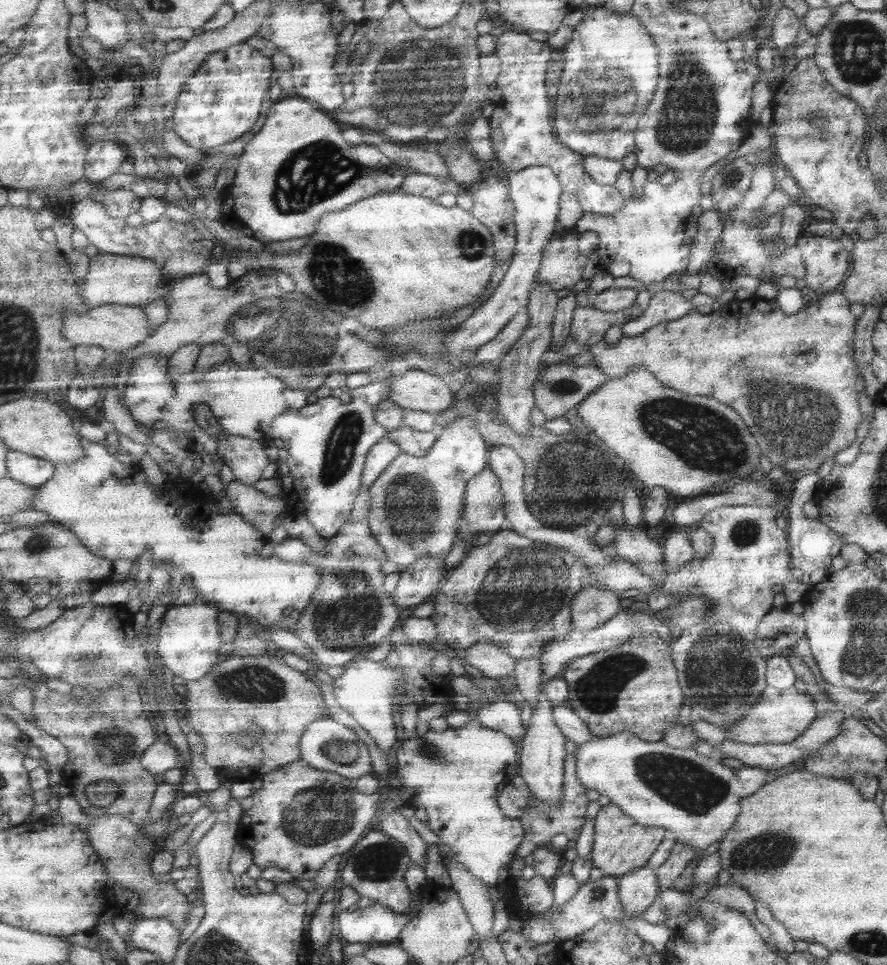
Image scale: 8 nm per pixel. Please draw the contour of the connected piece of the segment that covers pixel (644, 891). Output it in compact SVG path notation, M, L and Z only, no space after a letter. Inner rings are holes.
M645 865L625 873L618 880L618 898L625 918L641 917L659 895L657 874Z

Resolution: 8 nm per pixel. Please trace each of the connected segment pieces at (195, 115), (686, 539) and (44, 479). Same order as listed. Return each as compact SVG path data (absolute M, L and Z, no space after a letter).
M240 43L226 50L219 50L214 54L211 54L203 63L202 66L198 69L198 72L186 82L184 90L182 94L177 98L177 107L176 107L176 118L173 117L173 130L175 130L190 146L194 148L202 150L210 149L210 148L218 148L224 146L225 144L233 143L234 141L244 136L246 132L250 132L256 124L258 124L258 120L260 120L260 116L262 116L262 108L264 108L264 100L266 100L266 96L268 96L268 92L271 92L271 86L275 82L272 78L274 76L274 70L276 70L276 66L274 66L274 62L272 62L272 57L266 56L265 53L260 52L257 48L254 48L250 43Z
M677 529L670 531L670 535L663 545L663 563L670 573L675 573L682 565L695 558L689 531Z
M9 450L9 475L28 486L40 487L53 479L57 466L39 456Z

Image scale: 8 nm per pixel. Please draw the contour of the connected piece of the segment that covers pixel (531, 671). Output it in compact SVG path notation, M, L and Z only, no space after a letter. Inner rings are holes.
M526 658L518 660L515 675L516 687L520 691L524 700L530 704L532 713L538 704L538 696L542 689L542 665L539 658Z

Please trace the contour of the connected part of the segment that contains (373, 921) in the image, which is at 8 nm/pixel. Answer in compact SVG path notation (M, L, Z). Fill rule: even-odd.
M376 903L365 909L342 911L337 934L345 944L367 944L374 941L379 944L397 944L410 921L410 913L402 914Z

